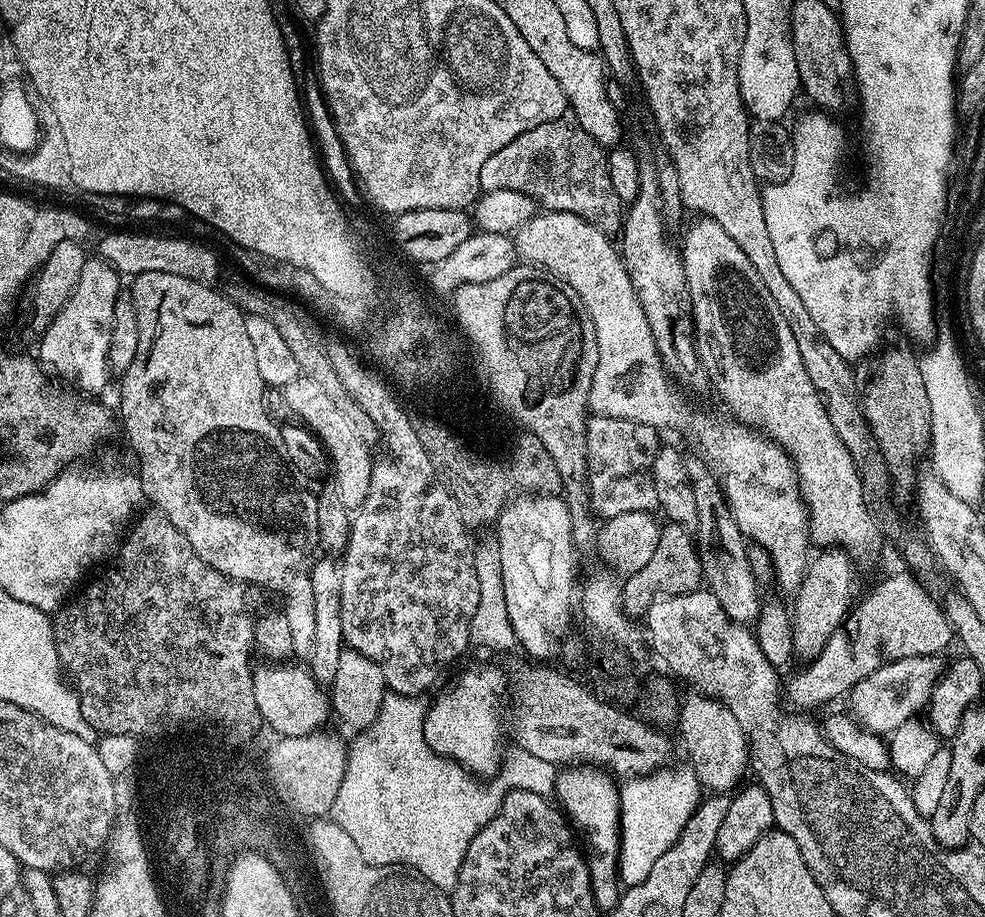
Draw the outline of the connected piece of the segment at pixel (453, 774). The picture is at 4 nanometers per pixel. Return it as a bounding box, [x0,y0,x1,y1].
[330,695,558,890]

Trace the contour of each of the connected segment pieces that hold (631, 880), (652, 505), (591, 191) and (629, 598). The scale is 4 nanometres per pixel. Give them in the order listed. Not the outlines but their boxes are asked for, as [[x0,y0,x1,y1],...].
[[620,766,702,886],[588,415,662,518],[479,110,624,236],[622,521,703,618]]

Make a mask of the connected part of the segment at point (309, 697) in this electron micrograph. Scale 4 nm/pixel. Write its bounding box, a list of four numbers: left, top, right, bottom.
[253,662,330,737]

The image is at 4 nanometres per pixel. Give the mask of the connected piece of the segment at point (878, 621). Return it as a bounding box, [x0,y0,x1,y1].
[786,570,954,710]

